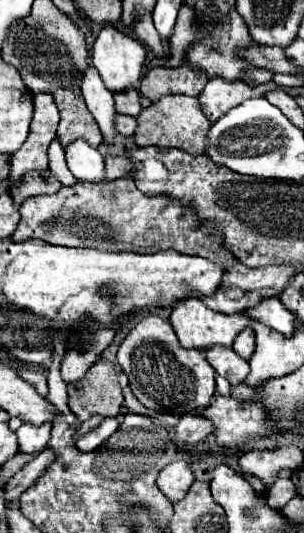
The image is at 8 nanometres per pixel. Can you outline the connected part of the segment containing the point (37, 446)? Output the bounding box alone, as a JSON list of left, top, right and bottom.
[16,422,50,454]

